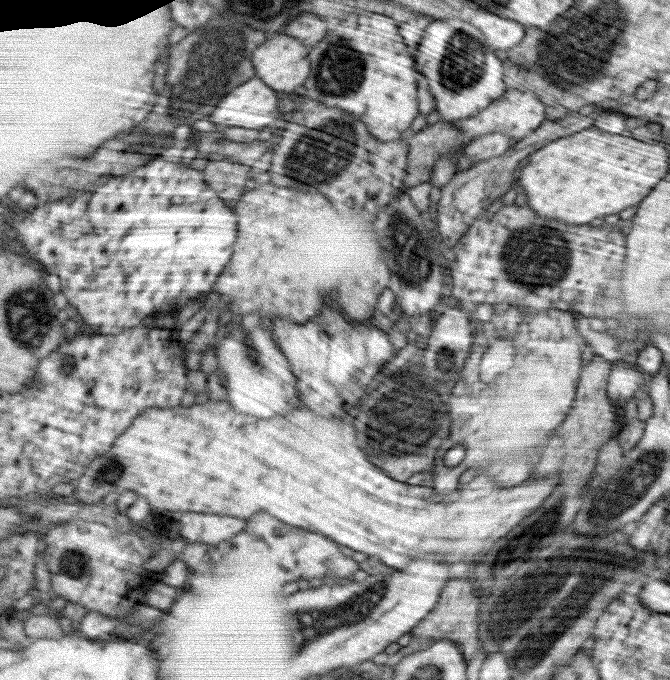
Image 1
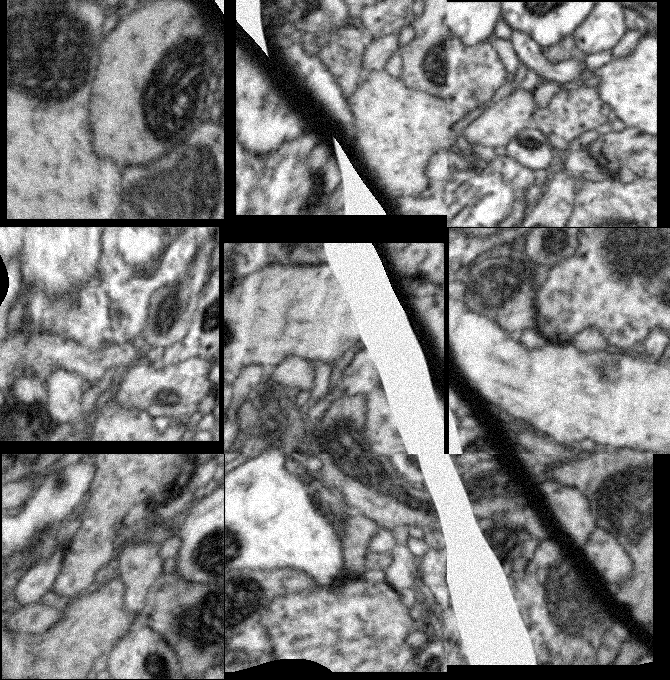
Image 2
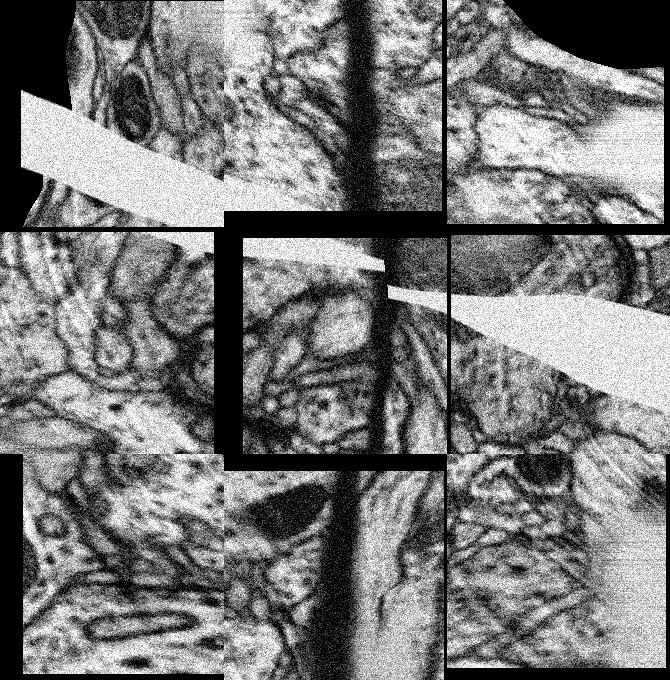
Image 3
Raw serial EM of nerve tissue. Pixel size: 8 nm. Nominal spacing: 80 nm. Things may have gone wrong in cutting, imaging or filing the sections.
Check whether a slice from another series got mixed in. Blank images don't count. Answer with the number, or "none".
3

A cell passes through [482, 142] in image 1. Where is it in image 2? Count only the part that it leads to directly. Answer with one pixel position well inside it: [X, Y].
[531, 54]

